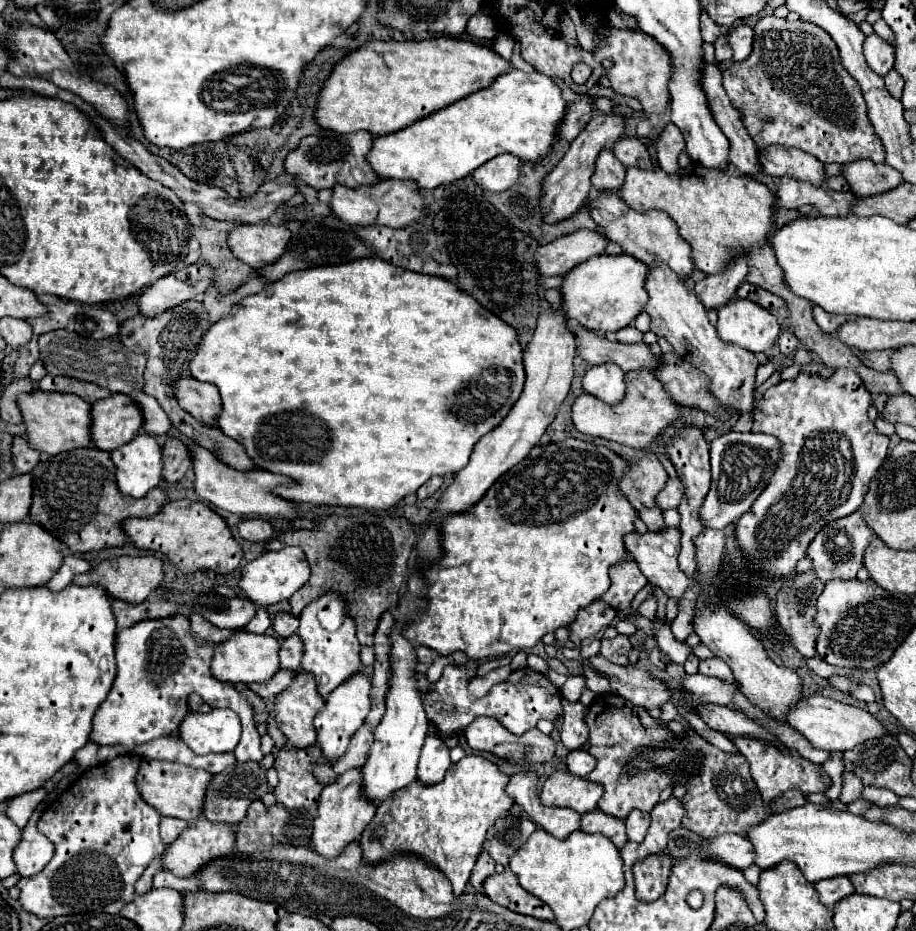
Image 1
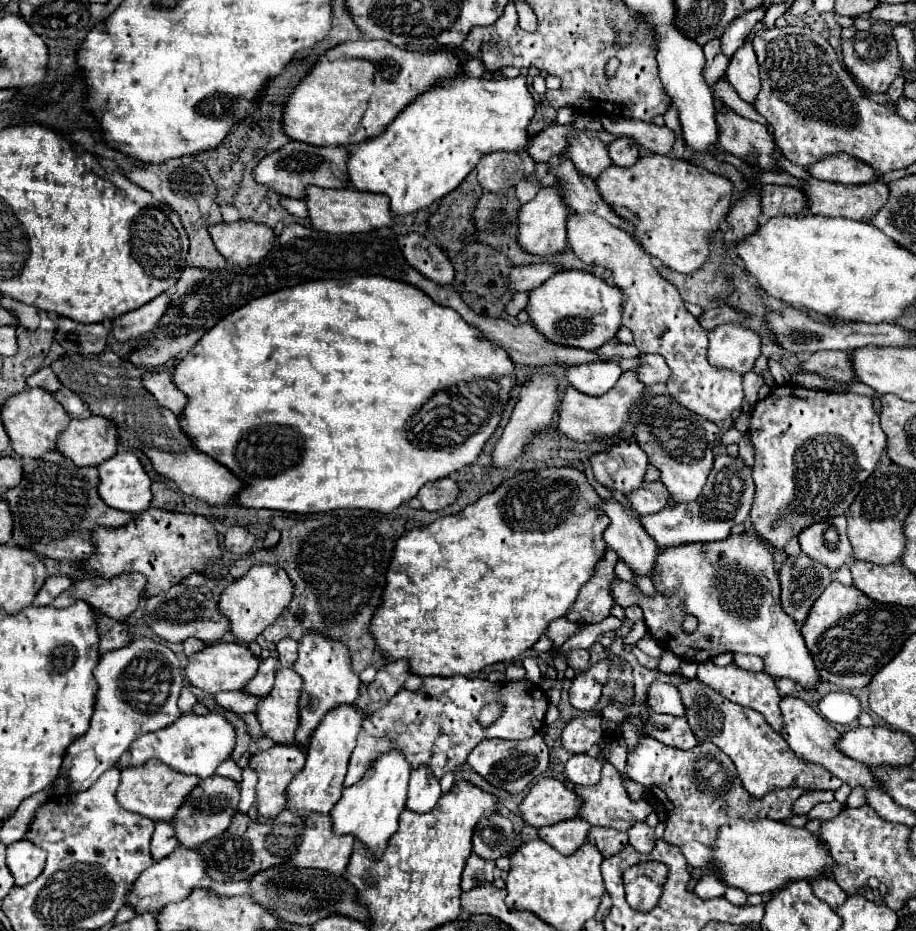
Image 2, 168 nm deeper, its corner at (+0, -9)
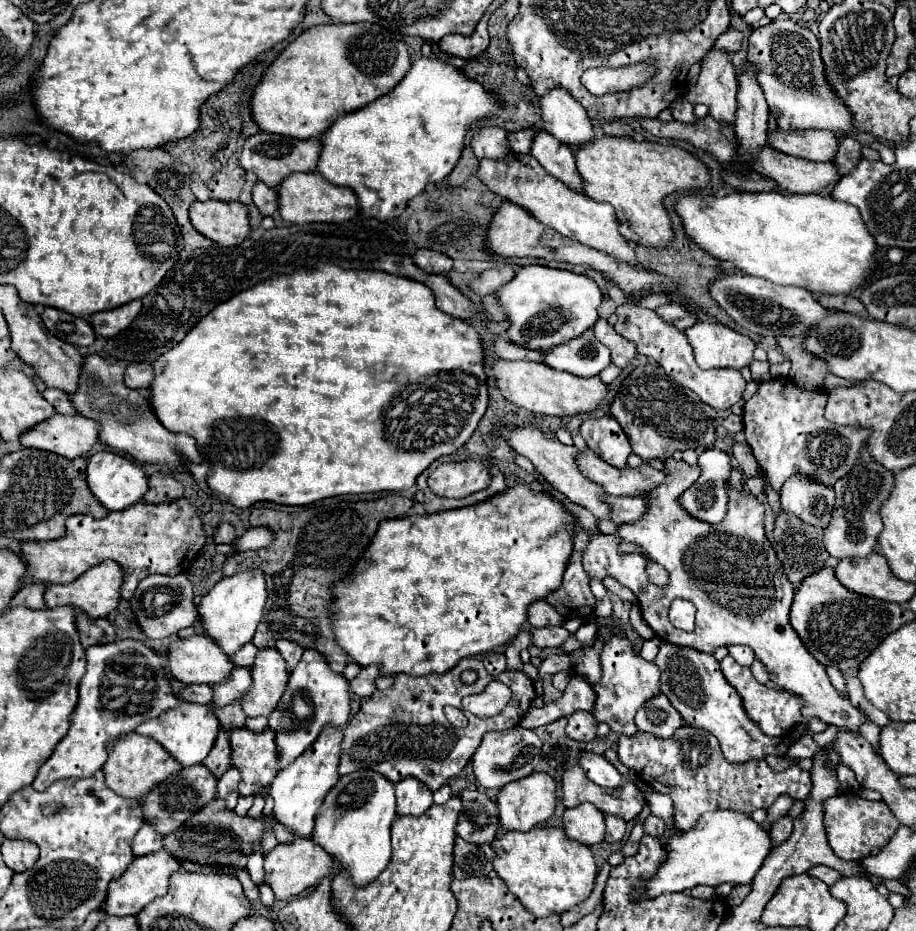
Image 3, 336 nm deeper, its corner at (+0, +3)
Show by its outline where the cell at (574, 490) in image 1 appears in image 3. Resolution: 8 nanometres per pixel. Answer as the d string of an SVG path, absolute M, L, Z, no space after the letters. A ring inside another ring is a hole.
M525 484L509 488L501 496L489 498L489 500L475 504L475 506L457 508L457 510L443 510L443 512L423 514L423 516L405 516L405 518L395 518L395 520L383 520L379 524L375 536L371 538L371 544L367 546L369 566L355 578L337 582L333 586L333 592L331 592L333 600L329 604L329 618L331 618L331 628L335 632L335 642L355 664L359 664L363 668L365 666L379 666L381 676L397 676L397 674L425 676L425 674L433 674L433 672L445 674L461 658L471 658L471 656L495 650L519 634L521 626L527 622L529 604L533 604L535 600L543 600L549 592L559 588L559 584L563 580L565 564L567 564L569 554L573 550L573 540L571 540L573 528L575 528L575 518L565 510L565 506L559 500L555 500L551 494L533 492Z

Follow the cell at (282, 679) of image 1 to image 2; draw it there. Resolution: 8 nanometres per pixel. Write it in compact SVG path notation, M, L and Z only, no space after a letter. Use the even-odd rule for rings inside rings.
M221 692L215 696L215 702L219 708L237 712L237 714L247 714L247 712L255 712L257 706L261 704L263 696L255 696L255 694L247 694L247 692Z

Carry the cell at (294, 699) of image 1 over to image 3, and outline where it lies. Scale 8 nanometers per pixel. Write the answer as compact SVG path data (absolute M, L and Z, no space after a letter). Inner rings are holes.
M275 648L259 650L251 664L253 684L245 696L241 696L241 708L247 716L269 716L285 692L289 674L285 672L285 660Z

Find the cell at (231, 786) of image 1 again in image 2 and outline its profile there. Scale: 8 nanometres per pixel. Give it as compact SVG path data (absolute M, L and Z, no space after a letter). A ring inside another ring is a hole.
M209 776L205 780L201 780L201 784L187 796L185 806L181 806L181 812L177 812L175 816L175 828L177 828L177 838L181 844L185 844L187 848L197 848L203 842L223 834L231 822L233 816L237 814L237 806L239 806L239 798L241 798L241 784L223 776Z

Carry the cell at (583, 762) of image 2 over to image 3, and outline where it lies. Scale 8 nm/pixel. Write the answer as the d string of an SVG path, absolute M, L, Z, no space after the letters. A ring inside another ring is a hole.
M583 754L579 760L579 766L583 768L583 772L599 786L603 788L621 788L623 778L617 772L617 768L603 756L597 754Z

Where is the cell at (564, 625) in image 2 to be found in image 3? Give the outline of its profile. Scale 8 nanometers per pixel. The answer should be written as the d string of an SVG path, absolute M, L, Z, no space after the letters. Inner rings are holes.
M537 600L535 604L529 606L527 622L537 626L537 628L541 628L541 626L561 626L563 618L557 614L557 610L551 604L547 604L545 600Z

